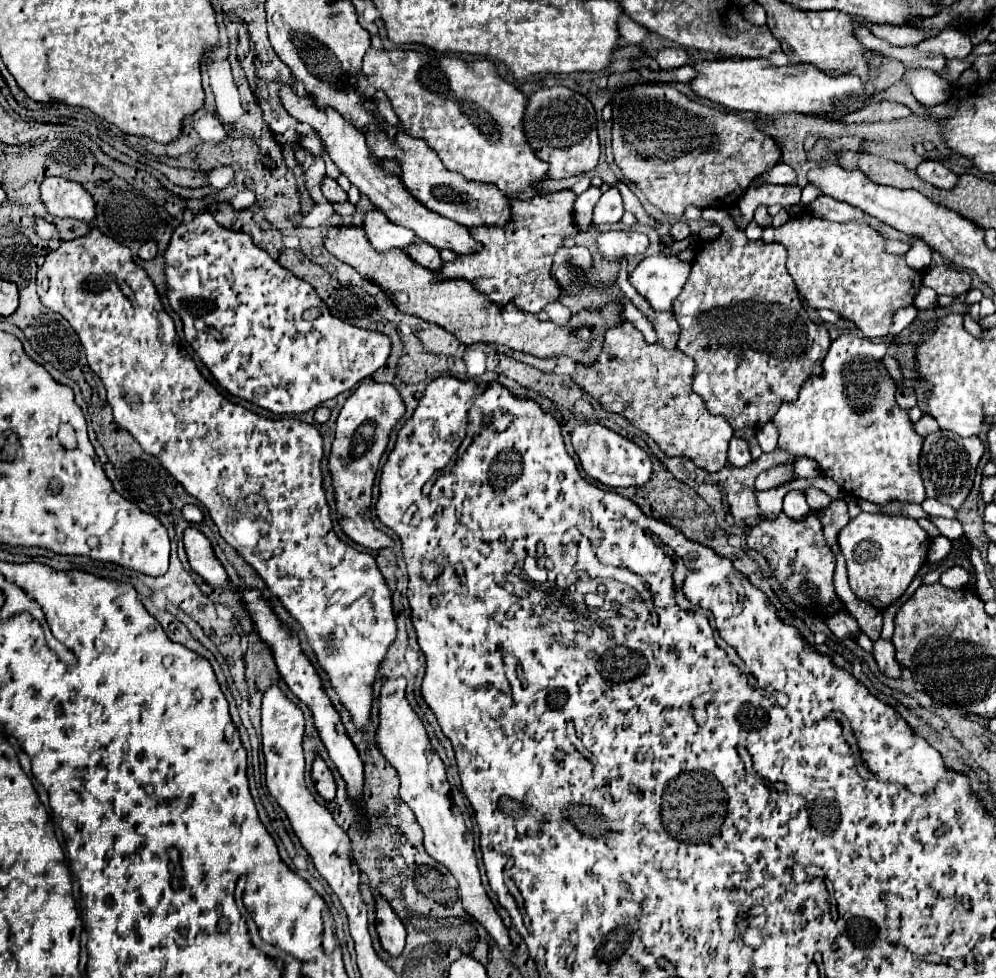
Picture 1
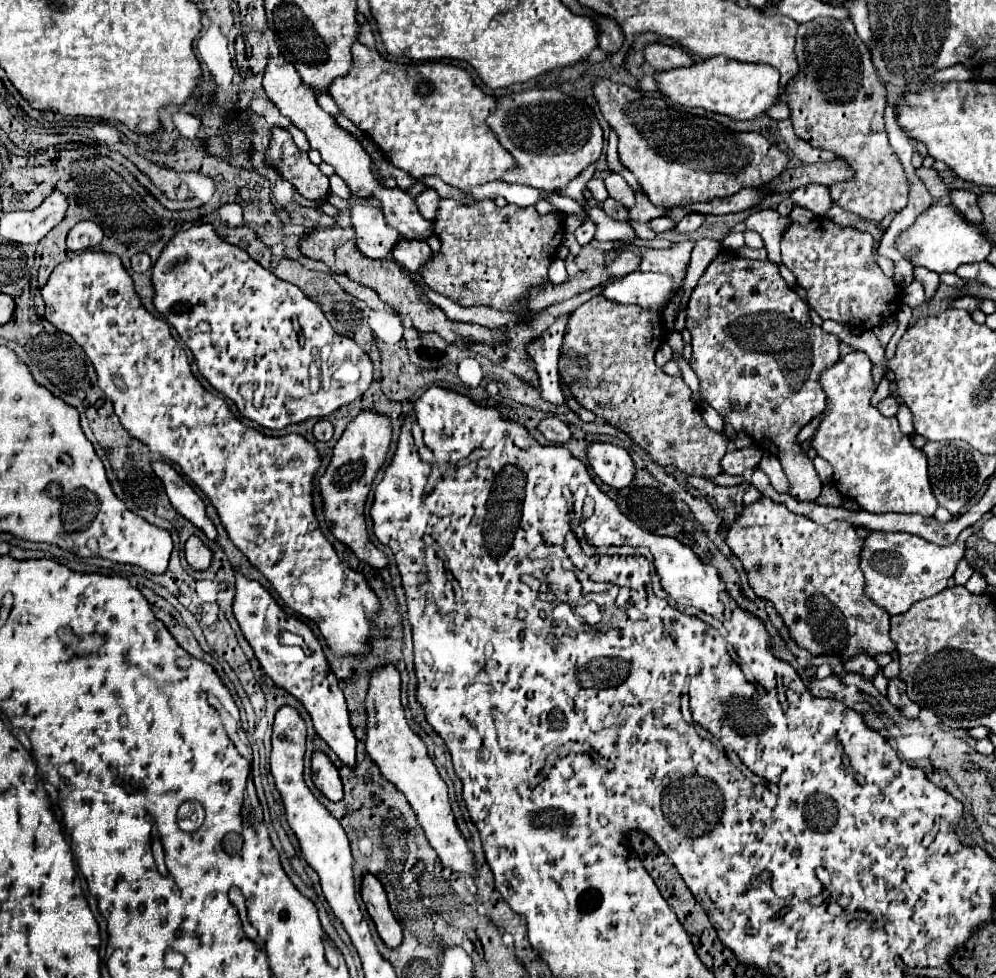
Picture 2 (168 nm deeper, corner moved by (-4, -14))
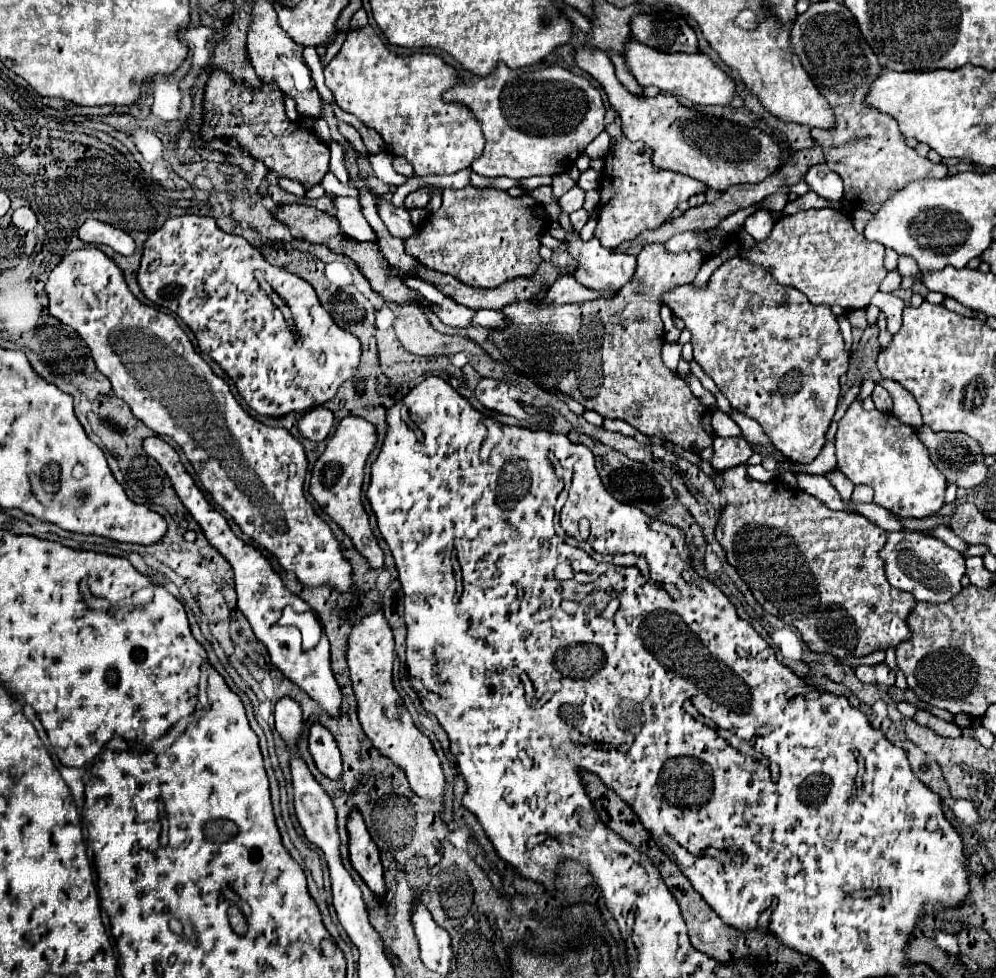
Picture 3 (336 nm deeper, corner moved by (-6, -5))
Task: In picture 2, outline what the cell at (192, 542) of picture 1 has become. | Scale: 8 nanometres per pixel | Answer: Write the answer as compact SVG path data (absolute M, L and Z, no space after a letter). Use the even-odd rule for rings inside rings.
M190 537L186 541L184 553L186 553L186 561L198 571L206 571L212 563L212 551L198 537Z

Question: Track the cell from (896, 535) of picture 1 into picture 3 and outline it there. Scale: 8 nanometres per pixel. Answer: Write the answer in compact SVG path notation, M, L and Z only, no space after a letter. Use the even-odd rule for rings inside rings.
M894 532L888 534L888 542L882 548L886 562L886 576L892 586L910 592L920 602L946 602L962 590L962 576L966 572L966 558L948 548L944 542L930 538L922 532Z

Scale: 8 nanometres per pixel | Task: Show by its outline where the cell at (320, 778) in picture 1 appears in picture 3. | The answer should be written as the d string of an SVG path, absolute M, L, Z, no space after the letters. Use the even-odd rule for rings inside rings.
M312 724L308 732L308 750L314 758L316 768L328 776L328 778L340 778L342 776L342 762L340 762L340 750L334 742L334 736L330 730L326 730L322 724Z

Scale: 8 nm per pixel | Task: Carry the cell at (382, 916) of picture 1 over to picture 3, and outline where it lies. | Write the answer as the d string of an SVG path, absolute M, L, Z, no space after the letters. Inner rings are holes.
M358 810L350 812L348 818L348 852L352 868L360 874L360 878L368 884L368 888L376 894L382 894L384 878L382 878L382 864L380 864L380 852L378 846L372 842L364 818Z

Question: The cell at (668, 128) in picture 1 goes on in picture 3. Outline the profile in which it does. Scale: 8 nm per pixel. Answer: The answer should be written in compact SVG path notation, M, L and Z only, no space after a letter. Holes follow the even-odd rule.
M592 46L576 48L574 58L576 58L576 66L588 72L592 78L596 78L604 88L610 106L618 112L622 120L626 138L630 138L632 142L642 140L652 148L654 166L670 168L674 172L692 176L694 180L700 180L702 184L720 192L724 192L728 186L734 184L762 182L764 176L770 176L778 170L780 148L760 128L744 128L722 118L704 116L702 112L682 106L670 94L658 94L656 98L632 96L618 82L614 74L614 66L606 56L606 52L598 48Z

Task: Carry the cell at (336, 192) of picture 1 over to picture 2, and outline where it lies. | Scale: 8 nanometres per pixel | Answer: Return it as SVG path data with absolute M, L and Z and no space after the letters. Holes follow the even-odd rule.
M276 127L268 145L268 163L276 165L280 175L290 181L306 199L322 199L330 193L328 177L310 163L308 153L300 151L288 131Z

